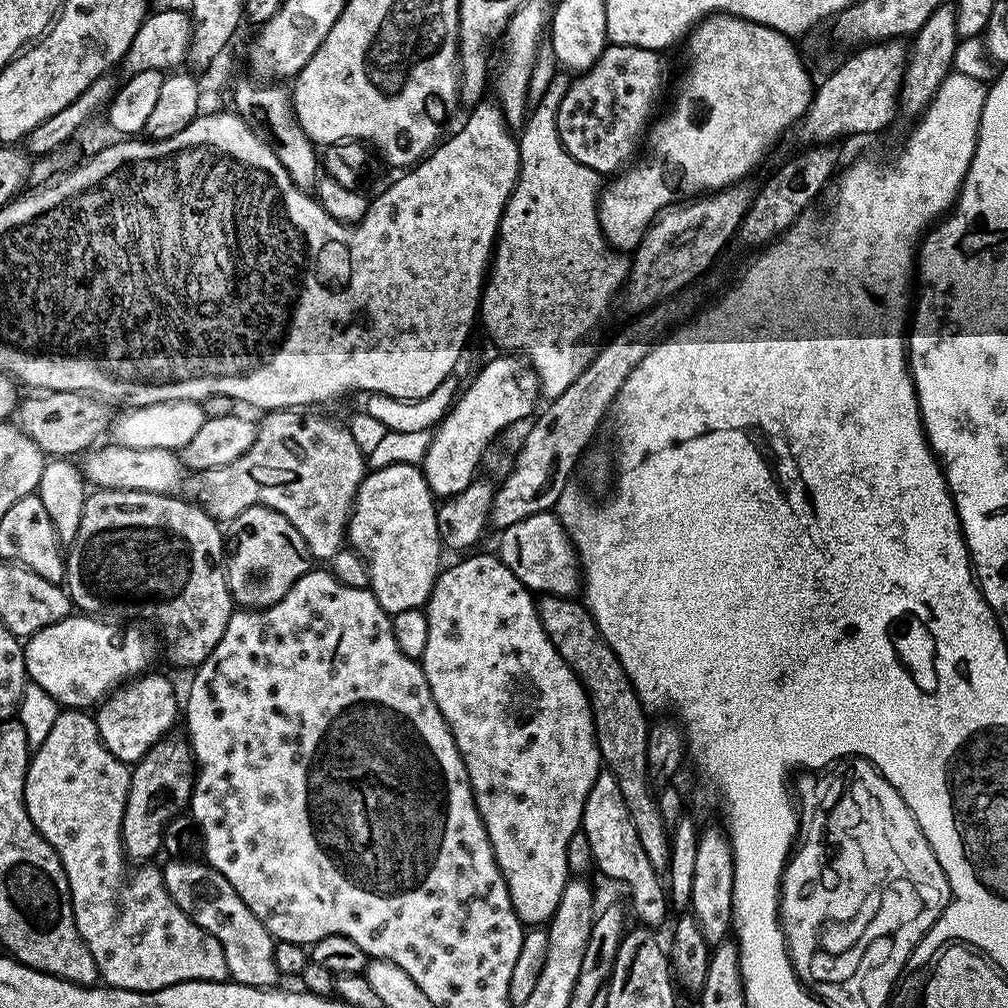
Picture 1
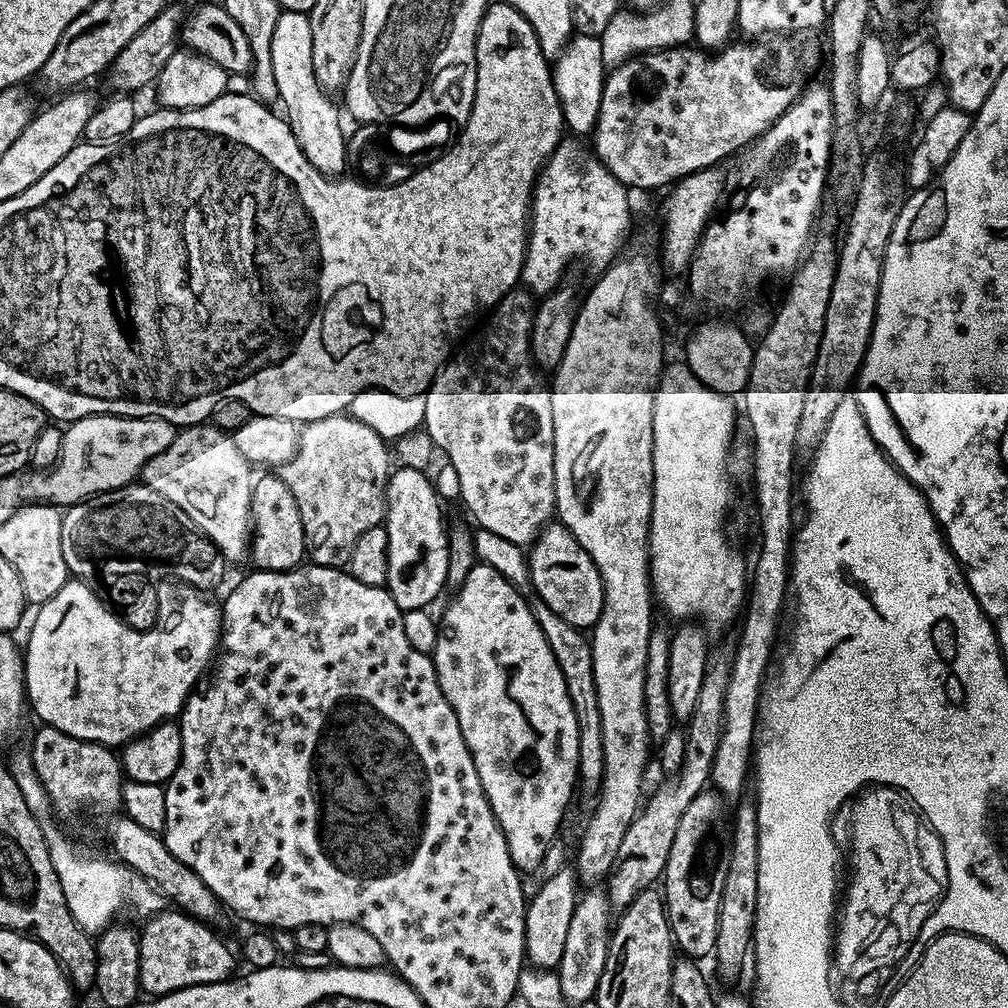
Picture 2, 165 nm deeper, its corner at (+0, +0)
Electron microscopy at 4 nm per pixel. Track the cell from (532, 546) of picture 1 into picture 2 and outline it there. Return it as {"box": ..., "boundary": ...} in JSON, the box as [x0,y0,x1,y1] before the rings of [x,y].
{"box":[527,523,604,630],"boundary":[[[549,523],[540,529],[540,535],[532,541],[527,558],[532,592],[538,599],[546,602],[546,606],[550,606],[550,610],[554,610],[558,618],[566,618],[570,626],[591,630],[602,614],[604,587],[598,574],[598,566],[594,566],[590,554],[582,550],[578,538],[570,534],[566,525]]]}

